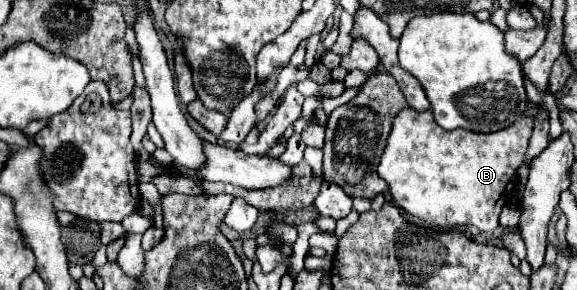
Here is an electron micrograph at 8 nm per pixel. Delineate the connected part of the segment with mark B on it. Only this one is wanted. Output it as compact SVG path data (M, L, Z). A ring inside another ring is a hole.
M403 109L393 121L377 173L389 185L389 193L397 207L407 215L441 229L461 229L473 225L479 231L495 231L499 227L499 213L515 191L517 169L527 153L531 129L531 121L519 119L515 125L497 133L473 133L467 129L445 131L435 123L431 111L417 113L413 109Z

